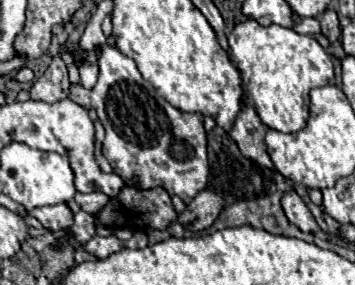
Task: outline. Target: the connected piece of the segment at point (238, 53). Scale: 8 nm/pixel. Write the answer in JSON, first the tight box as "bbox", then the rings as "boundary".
{"bbox":[228,18,334,132],"boundary":[[[248,18],[234,26],[228,36],[230,60],[242,72],[246,92],[252,96],[260,120],[278,132],[298,132],[306,126],[310,98],[308,92],[326,86],[334,78],[334,66],[326,50],[314,36],[304,36],[278,24],[260,26]]]}

